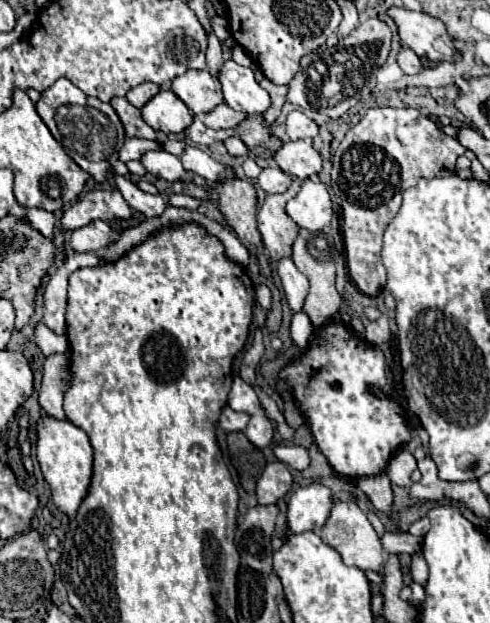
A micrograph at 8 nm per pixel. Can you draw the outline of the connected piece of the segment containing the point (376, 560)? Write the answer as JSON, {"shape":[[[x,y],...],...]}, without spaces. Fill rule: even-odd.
{"shape":[[[335,501],[333,503],[331,515],[321,529],[321,539],[341,555],[345,565],[353,565],[363,571],[367,571],[367,569],[377,571],[383,565],[381,541],[379,541],[377,533],[373,531],[371,523],[367,521],[367,515],[353,501]]]}

